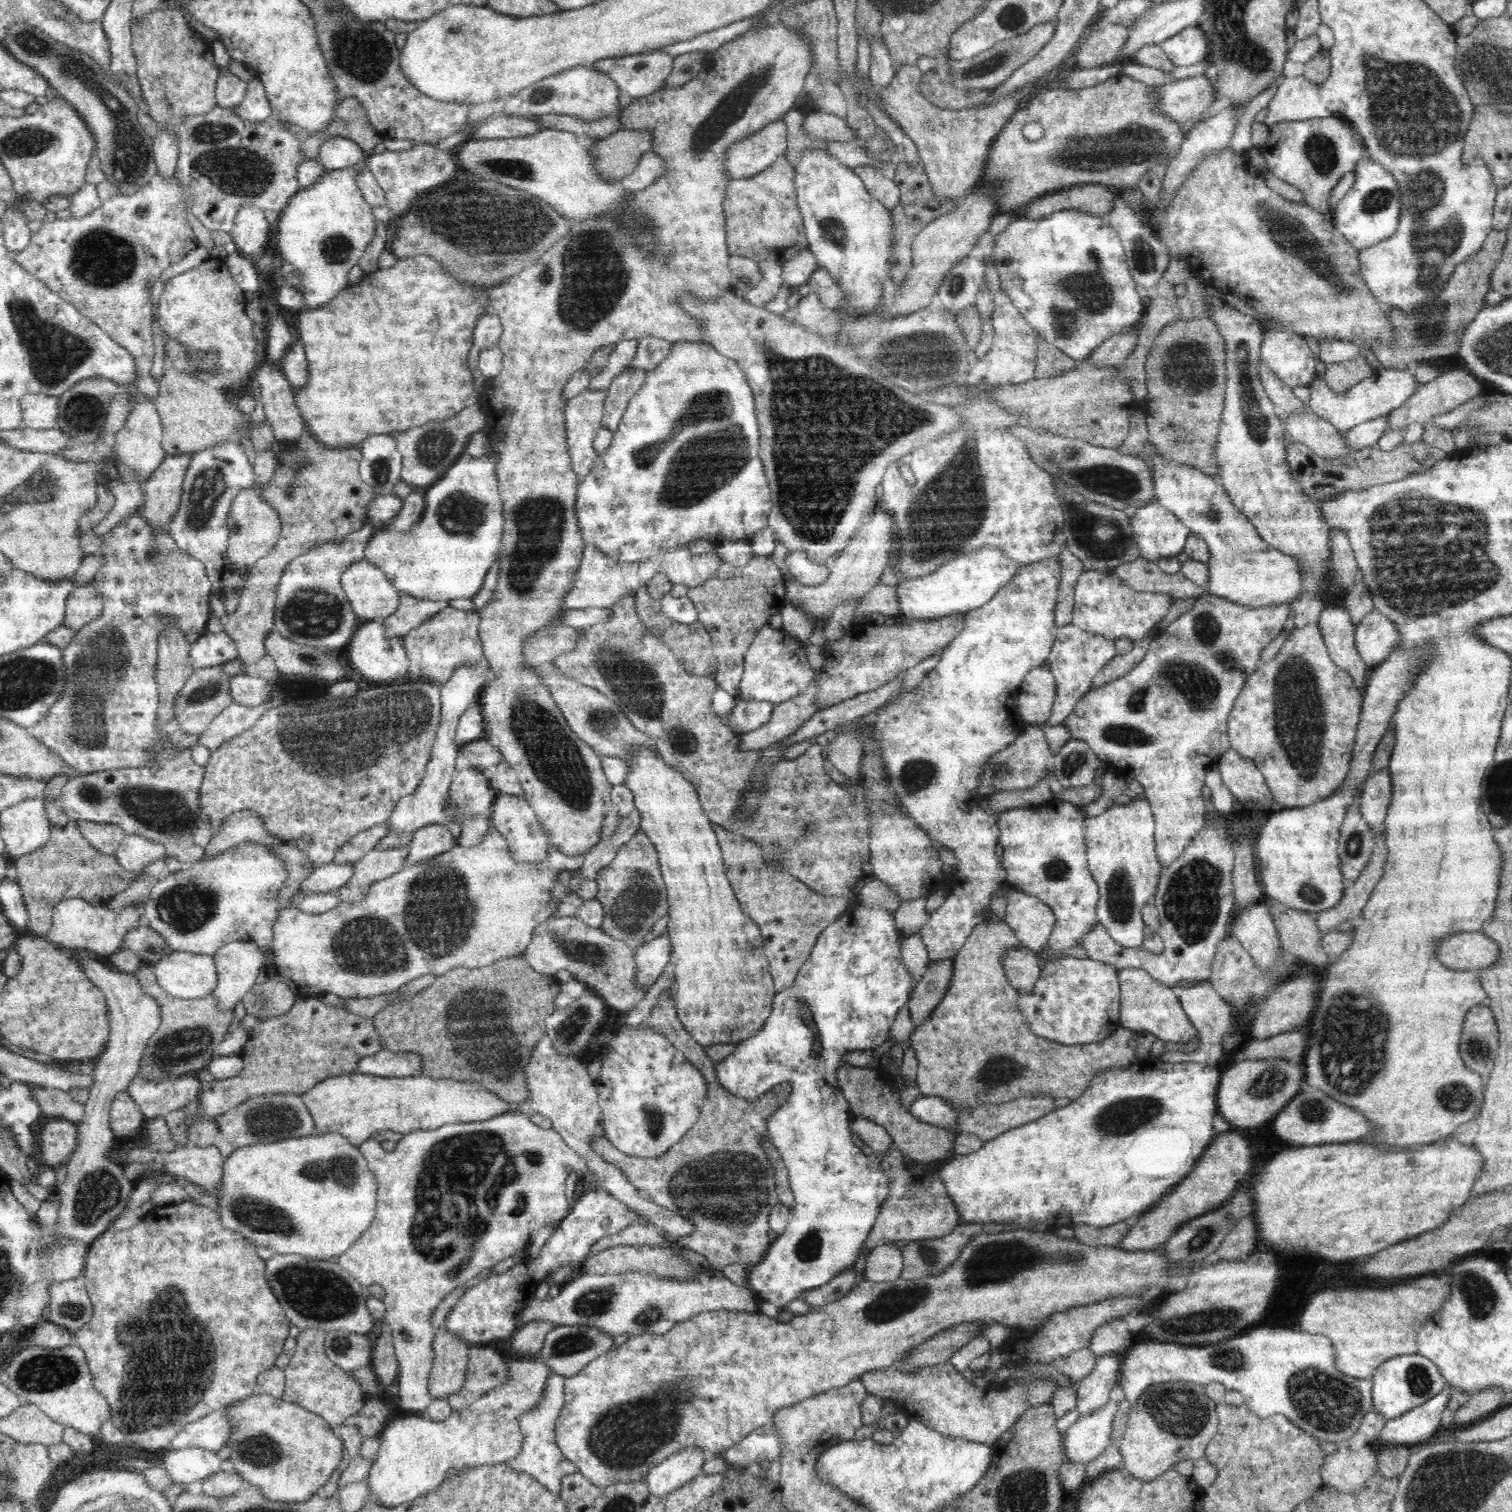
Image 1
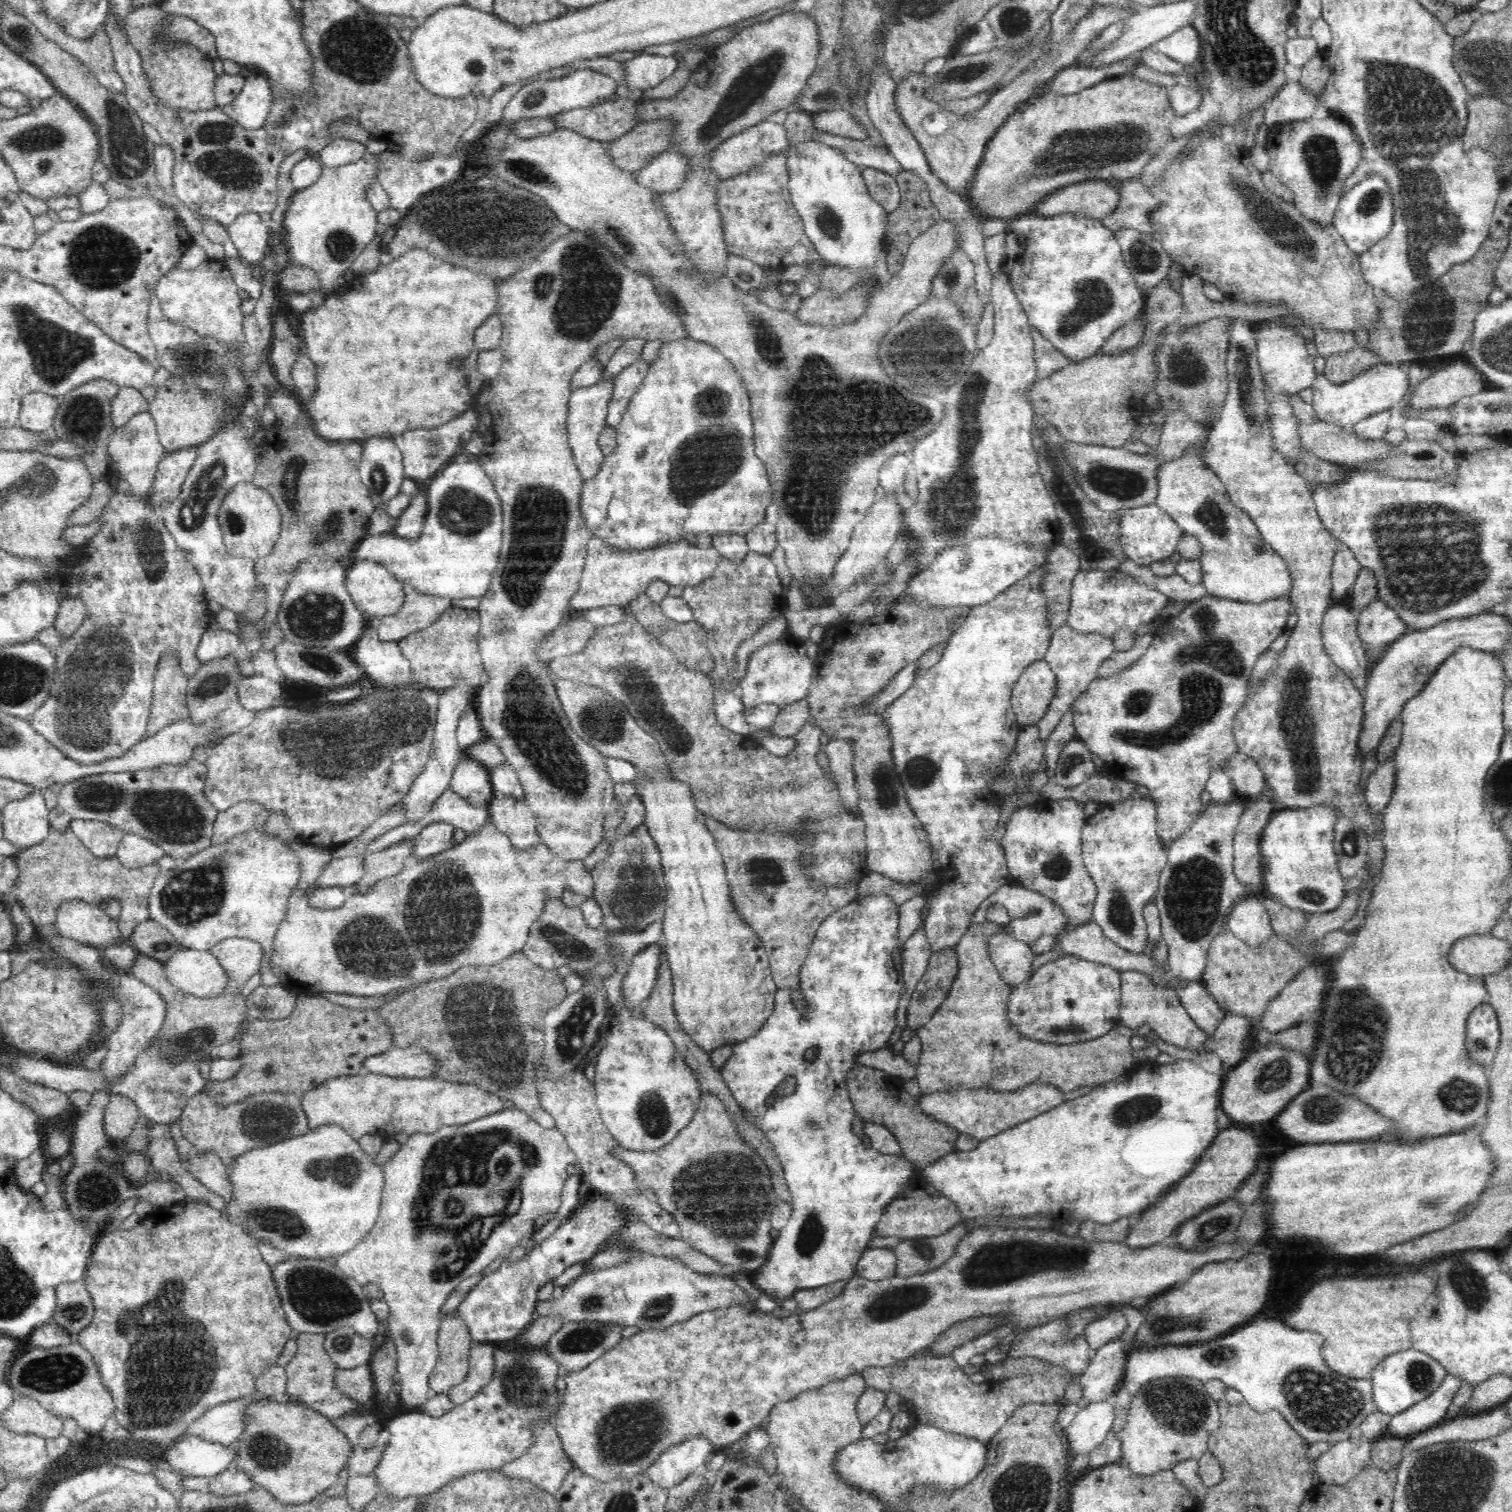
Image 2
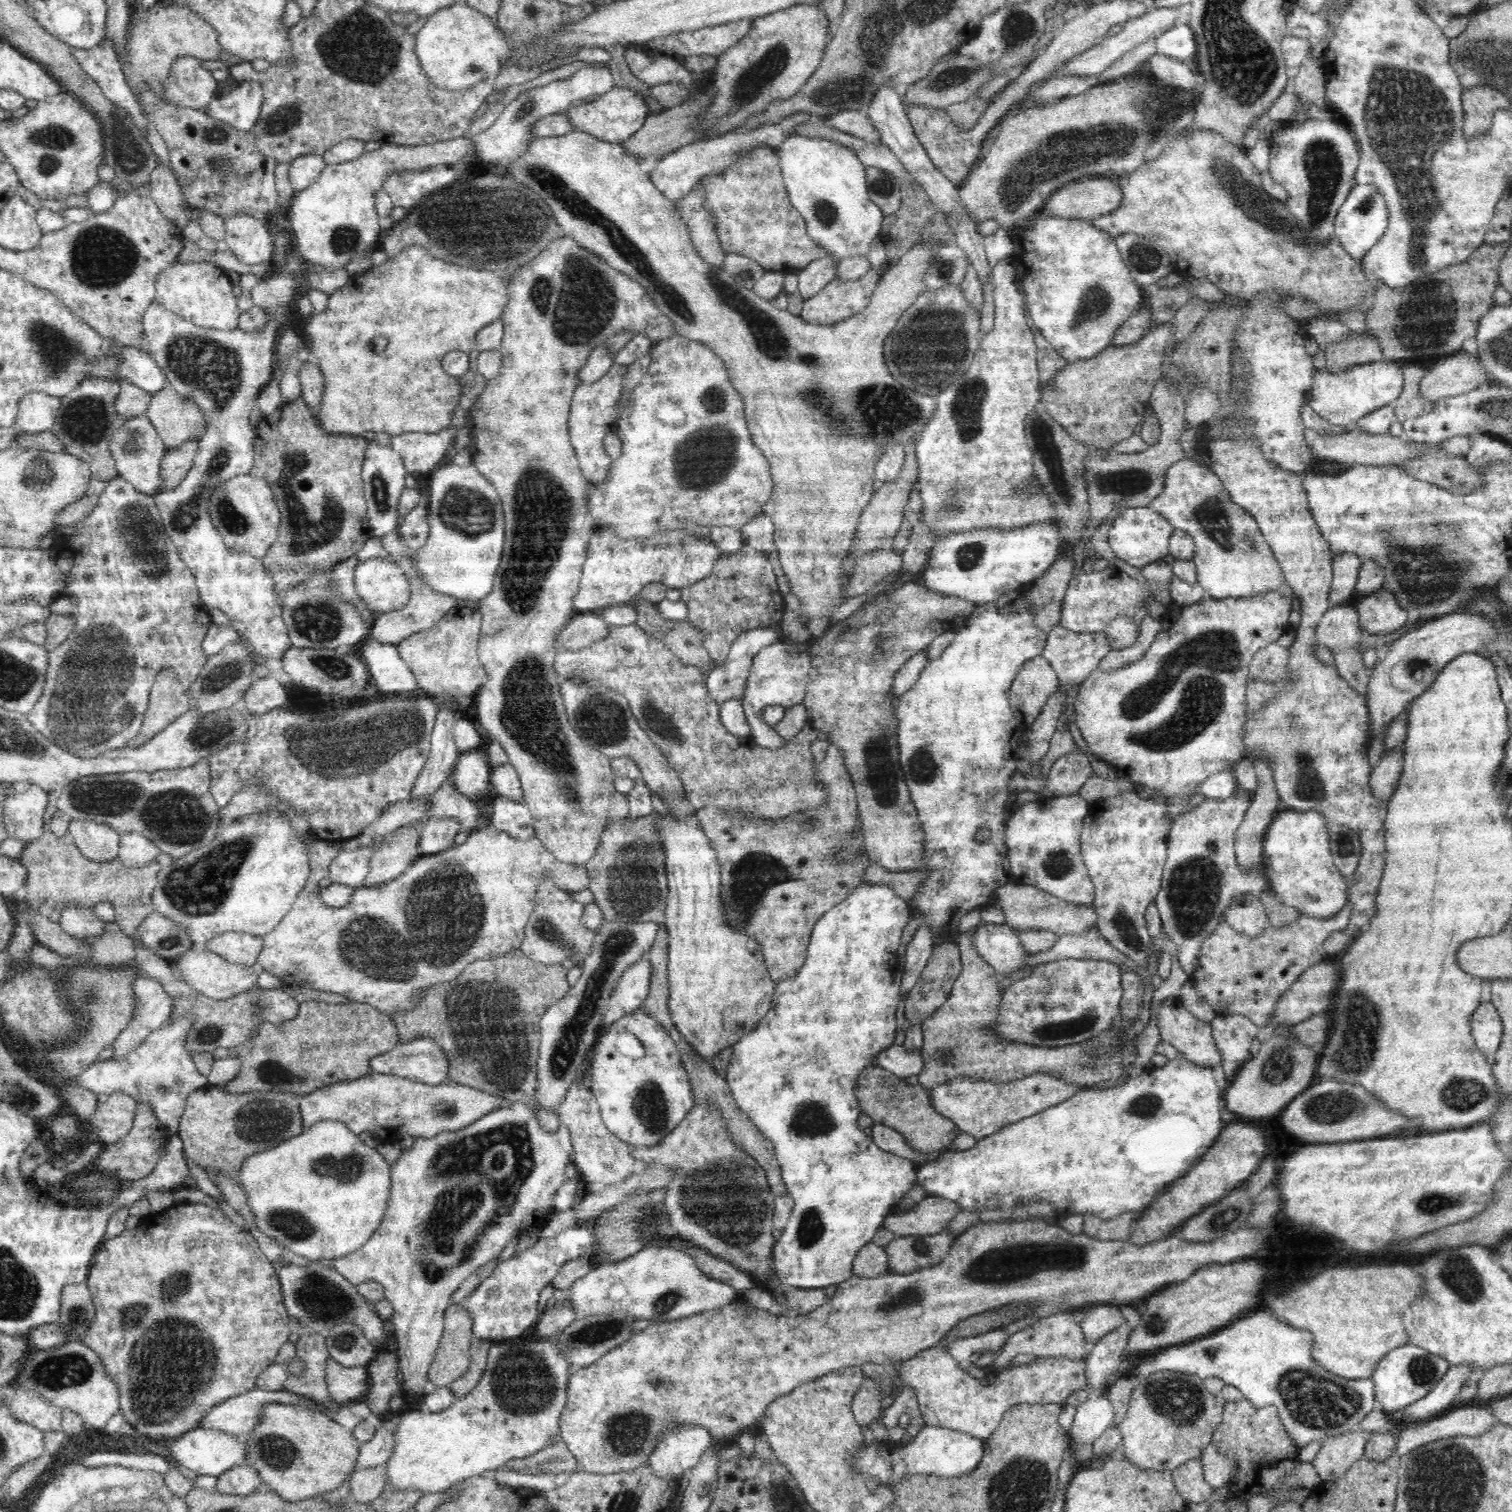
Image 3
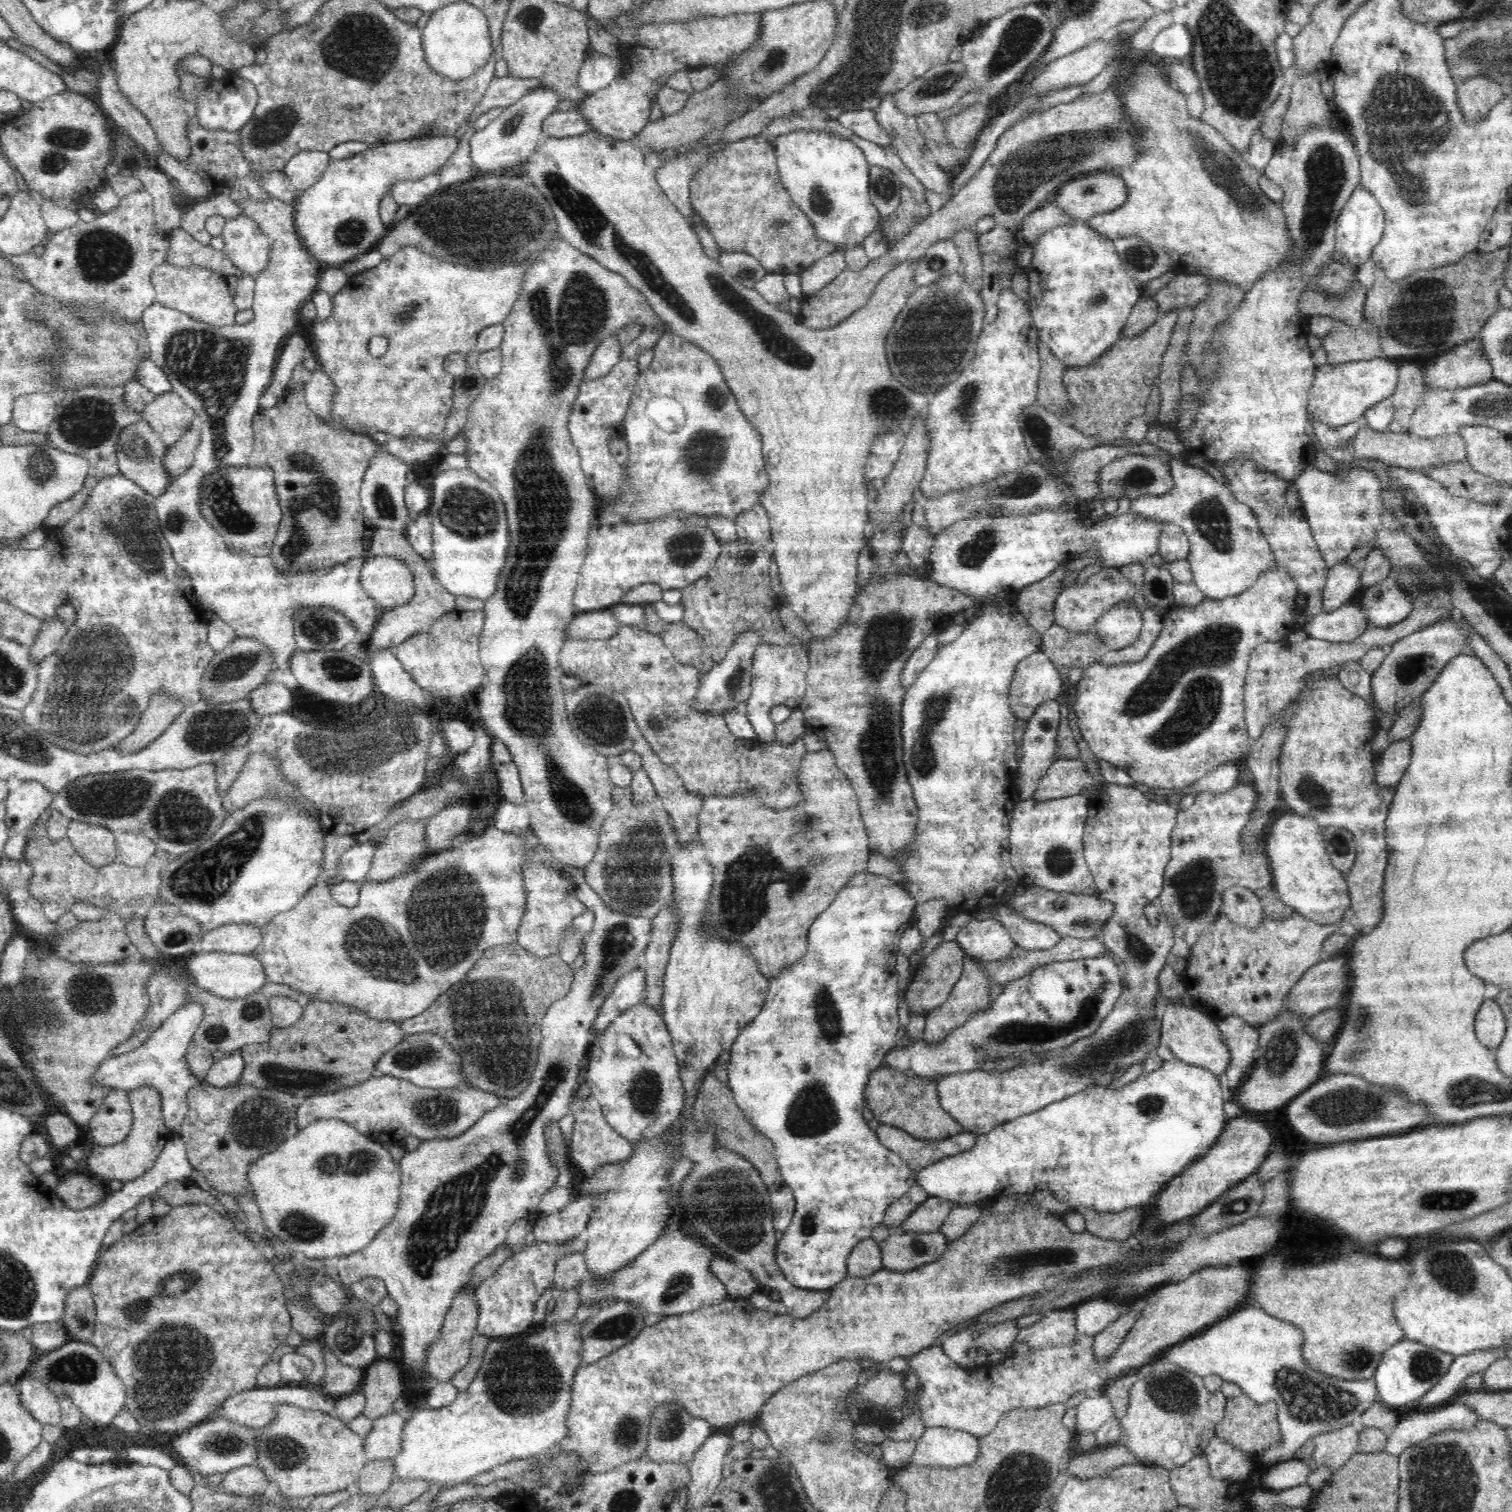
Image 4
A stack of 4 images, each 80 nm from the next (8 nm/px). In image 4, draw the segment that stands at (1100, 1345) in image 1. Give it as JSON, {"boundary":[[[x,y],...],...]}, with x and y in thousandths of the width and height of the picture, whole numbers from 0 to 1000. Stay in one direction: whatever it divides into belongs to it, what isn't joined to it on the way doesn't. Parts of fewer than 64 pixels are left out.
{"boundary":[[[724,858],[724,861],[718,860],[717,864],[713,864],[710,869],[712,884],[720,888],[741,870],[738,862],[730,861],[730,858]]]}

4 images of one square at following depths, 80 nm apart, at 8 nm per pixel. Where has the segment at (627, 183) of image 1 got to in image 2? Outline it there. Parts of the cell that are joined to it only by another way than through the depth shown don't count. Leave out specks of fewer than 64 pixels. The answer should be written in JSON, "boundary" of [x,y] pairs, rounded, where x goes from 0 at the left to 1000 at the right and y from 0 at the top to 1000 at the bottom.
{"boundary":[[[446,99],[439,100],[421,114],[421,121],[434,128],[446,127],[452,123],[456,112],[457,108],[454,107],[453,102]]]}

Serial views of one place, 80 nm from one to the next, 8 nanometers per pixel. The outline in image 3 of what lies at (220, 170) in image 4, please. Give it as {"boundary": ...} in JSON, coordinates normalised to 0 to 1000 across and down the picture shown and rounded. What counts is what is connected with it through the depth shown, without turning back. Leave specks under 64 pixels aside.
{"boundary":[[[100,58],[89,64],[97,80],[108,92],[114,114],[126,120],[126,123],[118,122],[125,139],[142,141],[149,145],[159,142],[160,139],[177,142],[185,137],[182,126],[183,105],[171,100],[171,91],[168,87],[159,87],[146,79],[142,81],[134,72],[118,71],[107,67]]]}

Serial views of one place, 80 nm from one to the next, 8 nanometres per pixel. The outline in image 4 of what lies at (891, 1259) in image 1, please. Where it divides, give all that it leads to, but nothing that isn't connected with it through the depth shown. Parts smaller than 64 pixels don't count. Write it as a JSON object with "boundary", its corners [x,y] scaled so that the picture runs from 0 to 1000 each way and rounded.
{"boundary":[[[576,818],[570,820],[561,832],[561,845],[577,844],[583,840],[583,829],[581,823]]]}

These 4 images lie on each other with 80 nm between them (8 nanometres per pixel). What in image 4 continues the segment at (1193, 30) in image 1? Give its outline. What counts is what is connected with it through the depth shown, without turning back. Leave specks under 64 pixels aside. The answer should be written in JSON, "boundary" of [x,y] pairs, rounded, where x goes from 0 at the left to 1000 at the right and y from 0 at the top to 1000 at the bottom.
{"boundary":[[[775,15],[763,26],[763,36],[770,40],[786,41],[788,36],[788,24],[784,16]]]}

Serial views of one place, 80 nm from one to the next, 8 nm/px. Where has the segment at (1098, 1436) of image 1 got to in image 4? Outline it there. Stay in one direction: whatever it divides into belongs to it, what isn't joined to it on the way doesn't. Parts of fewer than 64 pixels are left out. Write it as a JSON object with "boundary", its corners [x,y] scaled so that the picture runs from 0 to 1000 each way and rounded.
{"boundary":[[[731,922],[727,925],[717,923],[712,930],[711,949],[718,947],[724,948],[729,944],[729,942],[735,937],[736,930]]]}

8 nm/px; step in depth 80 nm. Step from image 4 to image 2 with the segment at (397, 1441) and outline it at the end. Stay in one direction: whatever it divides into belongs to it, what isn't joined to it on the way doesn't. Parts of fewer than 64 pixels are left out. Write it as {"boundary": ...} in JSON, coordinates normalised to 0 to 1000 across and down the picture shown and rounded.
{"boundary":[[[254,944],[250,948],[250,954],[249,954],[247,958],[239,958],[239,956],[234,958],[233,963],[229,967],[229,977],[237,976],[237,975],[242,976],[242,975],[246,974],[253,964],[253,959],[255,958],[257,953],[257,947],[256,944]]]}

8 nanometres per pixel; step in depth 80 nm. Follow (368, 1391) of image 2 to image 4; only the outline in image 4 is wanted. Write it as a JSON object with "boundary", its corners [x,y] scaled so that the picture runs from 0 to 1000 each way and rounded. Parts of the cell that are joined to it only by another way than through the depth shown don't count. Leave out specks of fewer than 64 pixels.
{"boundary":[[[214,888],[215,909],[214,920],[221,925],[233,922],[239,919],[241,911],[240,904],[232,904],[226,902]]]}

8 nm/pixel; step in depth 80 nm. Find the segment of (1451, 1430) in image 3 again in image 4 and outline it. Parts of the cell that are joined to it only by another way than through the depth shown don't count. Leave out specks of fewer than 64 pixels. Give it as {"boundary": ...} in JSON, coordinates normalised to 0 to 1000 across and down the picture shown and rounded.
{"boundary":[[[962,927],[952,931],[937,933],[917,946],[915,960],[925,964],[930,958],[951,948],[955,946],[970,946],[975,944],[979,938],[975,932]]]}

